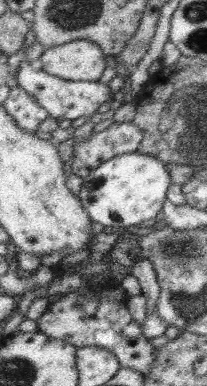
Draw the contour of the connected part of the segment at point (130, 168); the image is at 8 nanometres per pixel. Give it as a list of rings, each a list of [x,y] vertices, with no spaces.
[[[133,152],[115,156],[99,164],[99,167],[84,179],[78,197],[91,221],[115,229],[140,229],[143,221],[155,218],[161,211],[171,183],[164,161],[151,155]]]

